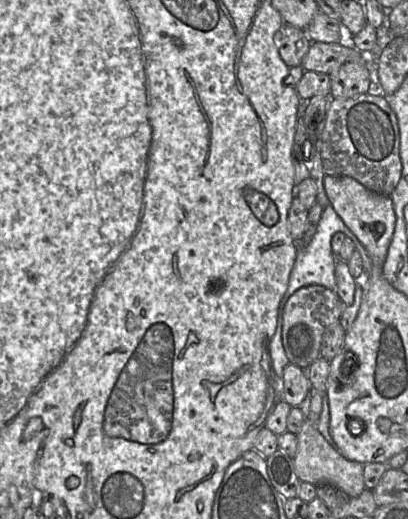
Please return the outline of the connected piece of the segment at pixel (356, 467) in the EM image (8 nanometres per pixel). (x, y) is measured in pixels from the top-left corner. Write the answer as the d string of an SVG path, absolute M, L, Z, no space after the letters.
M304 420L296 436L297 452L293 463L295 473L300 481L315 486L328 484L342 490L350 497L357 497L366 489L363 477L364 465L343 457L317 430L315 422Z

